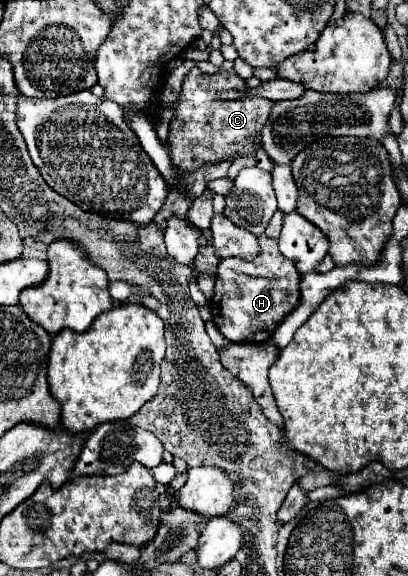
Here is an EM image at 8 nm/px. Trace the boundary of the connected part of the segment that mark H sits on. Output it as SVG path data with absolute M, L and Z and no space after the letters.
M265 234L258 237L260 254L252 262L240 258L224 258L218 264L216 294L210 300L212 322L230 342L266 342L272 338L276 326L300 302L300 274L294 262L282 258L278 240Z

